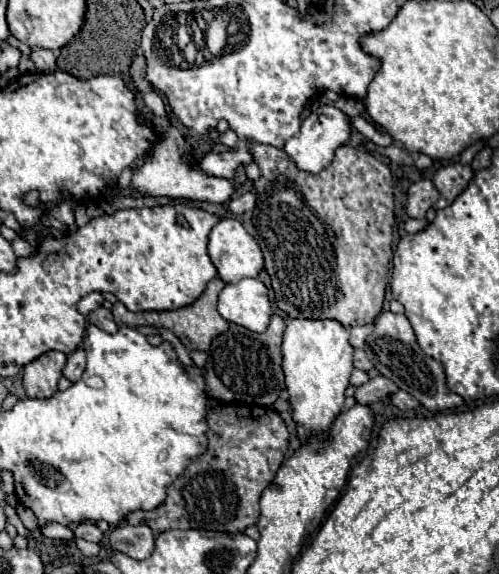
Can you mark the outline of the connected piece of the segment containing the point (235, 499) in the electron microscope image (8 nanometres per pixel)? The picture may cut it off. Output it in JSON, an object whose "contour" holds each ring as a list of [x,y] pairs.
{"contour":[[[217,408],[207,414],[209,416],[209,450],[193,460],[183,476],[179,476],[167,490],[167,500],[155,512],[131,512],[127,516],[129,524],[147,524],[157,532],[165,532],[171,528],[197,528],[197,530],[217,530],[237,534],[247,526],[255,524],[259,518],[259,500],[261,492],[273,482],[285,452],[289,448],[289,432],[283,418],[269,408]]]}

